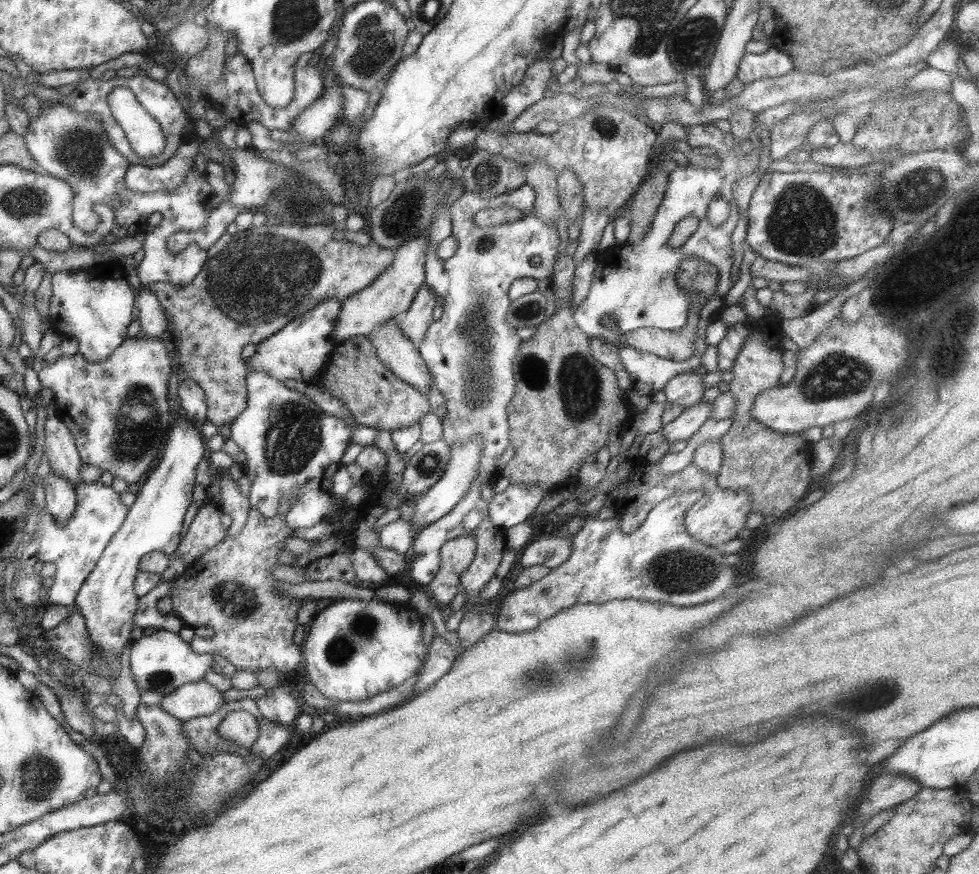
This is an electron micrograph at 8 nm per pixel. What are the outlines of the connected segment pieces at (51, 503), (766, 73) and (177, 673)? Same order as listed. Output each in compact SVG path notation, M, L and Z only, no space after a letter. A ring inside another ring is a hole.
M53 472L45 479L45 510L52 515L58 526L66 526L77 505L75 488L69 480L56 476Z
M769 46L762 54L744 53L737 68L736 77L744 85L762 78L775 78L793 70L794 60L789 53L776 46Z
M158 631L152 636L143 636L140 640L133 641L130 647L130 668L132 678L141 693L158 691L165 696L173 693L182 684L204 679L208 671L214 670L210 653L198 653L180 634L167 631Z

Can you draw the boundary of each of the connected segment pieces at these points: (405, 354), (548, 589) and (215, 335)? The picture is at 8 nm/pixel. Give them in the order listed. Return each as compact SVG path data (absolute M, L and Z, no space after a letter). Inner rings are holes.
M390 319L381 325L374 336L370 336L376 357L394 376L428 394L433 378L420 357L419 348L402 334L397 324L398 321Z
M684 491L669 496L658 503L638 530L632 533L622 532L617 516L605 520L598 519L596 515L584 516L582 529L576 535L570 536L572 553L566 563L549 570L548 575L537 583L510 592L502 603L495 628L510 633L532 631L544 620L575 604L602 604L609 600L634 599L689 607L710 602L716 599L716 596L733 591L730 586L734 586L736 576L743 573L743 566L732 568L728 564L723 564L726 554L722 552L722 546L709 546L693 540L685 527L685 514L698 499L702 498L702 495L702 492L698 491Z
M258 222L255 226L246 231L238 231L236 234L224 233L208 250L207 259L201 271L196 275L196 278L187 284L186 286L174 286L166 281L160 281L157 283L150 283L148 289L152 291L160 301L161 307L166 314L167 324L172 326L173 342L175 340L178 344L177 350L180 354L180 366L181 369L198 383L198 386L205 392L207 400L207 422L215 424L221 427L226 422L234 420L243 410L246 408L247 403L247 374L249 370L246 369L246 361L242 359L241 350L246 344L258 344L263 340L266 340L269 336L276 334L279 330L282 330L288 322L297 319L298 317L306 314L309 310L312 310L317 304L320 304L326 299L336 299L343 301L348 296L354 296L358 294L363 288L370 286L377 278L389 267L393 261L393 254L395 251L392 249L386 249L378 246L374 241L370 241L368 245L358 245L351 243L347 240L333 239L332 233L335 228L332 226L322 226L322 224L316 224L316 226L290 226L290 225L272 225L263 224Z

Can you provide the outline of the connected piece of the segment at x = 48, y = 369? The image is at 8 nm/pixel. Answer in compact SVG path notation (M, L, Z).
M127 337L106 360L96 363L86 361L76 353L61 356L52 364L46 364L42 359L35 364L42 388L50 388L54 393L55 417L70 429L84 464L110 472L113 478L120 478L130 485L138 482L154 466L154 460L162 456L175 419L170 415L168 401L172 360L162 339Z

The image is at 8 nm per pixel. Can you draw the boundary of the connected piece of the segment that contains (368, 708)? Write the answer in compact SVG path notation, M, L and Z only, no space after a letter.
M420 669L408 680L404 680L402 684L391 688L390 691L382 692L366 700L340 702L328 710L336 716L358 716L358 714L360 716L370 716L394 709L415 698L414 688L419 673Z

